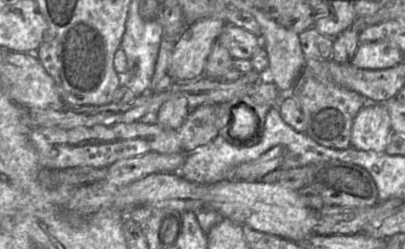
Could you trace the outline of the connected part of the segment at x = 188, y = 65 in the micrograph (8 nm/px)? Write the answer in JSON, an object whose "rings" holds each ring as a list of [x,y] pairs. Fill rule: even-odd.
{"rings":[[[204,18],[186,27],[176,41],[168,67],[168,80],[193,81],[203,76],[207,58],[226,23]]]}

